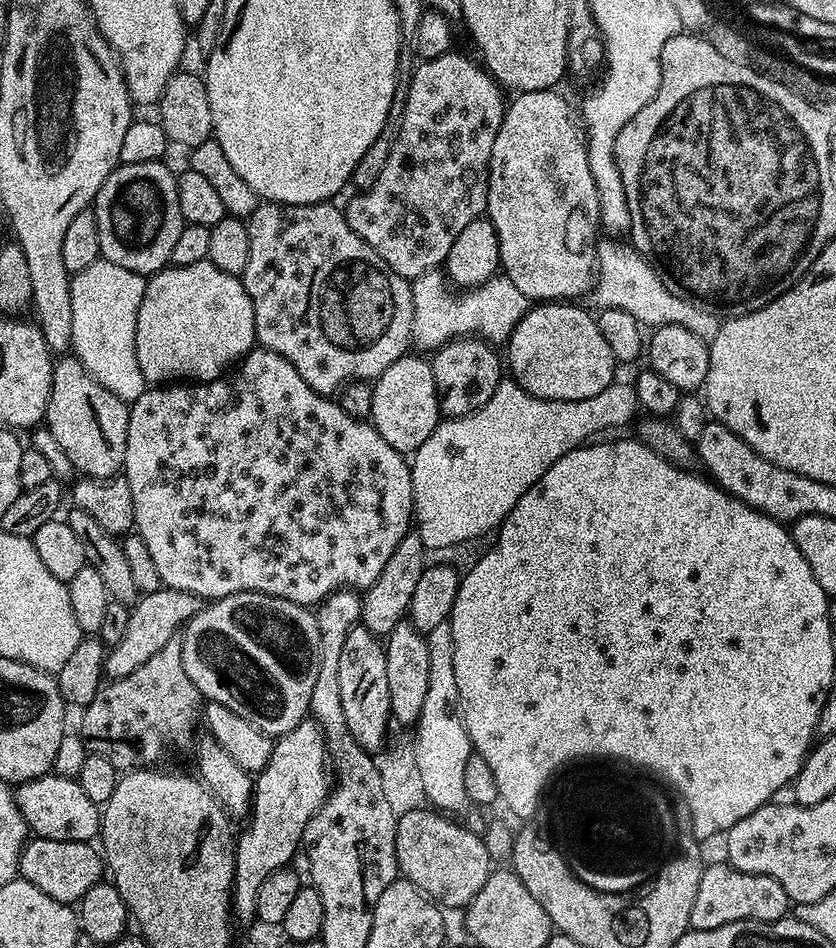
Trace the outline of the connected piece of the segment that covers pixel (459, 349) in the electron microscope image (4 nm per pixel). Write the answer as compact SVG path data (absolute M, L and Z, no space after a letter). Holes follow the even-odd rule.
M475 334L459 336L446 342L431 353L430 363L434 370L434 386L438 390L440 411L445 417L465 416L478 406L486 406L490 394L502 379L502 360L496 357L491 343ZM501 368L501 372L500 372Z

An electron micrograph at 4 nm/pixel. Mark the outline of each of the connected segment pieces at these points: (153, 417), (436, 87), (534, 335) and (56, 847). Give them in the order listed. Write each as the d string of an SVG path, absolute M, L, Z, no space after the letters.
M259 346L253 347L252 351L235 365L234 370L221 376L219 380L210 380L207 382L173 382L167 386L145 387L144 393L136 400L131 401L128 410L126 458L124 459L122 475L128 479L130 498L134 498L135 535L140 536L142 542L146 542L146 550L154 562L154 570L158 570L161 585L166 588L189 592L190 594L199 596L201 601L204 602L221 600L223 596L238 594L239 592L261 592L262 594L277 596L278 598L286 598L295 604L315 606L321 600L326 599L331 592L337 592L340 588L366 590L374 582L374 578L378 578L378 574L382 574L382 570L386 567L386 562L390 558L390 554L394 554L394 549L398 546L398 542L402 542L402 538L414 524L412 469L409 461L406 459L405 453L394 450L394 446L390 446L390 442L386 442L386 438L382 438L382 434L378 434L378 430L373 428L368 420L355 420L335 399L327 396L319 396L310 386L306 386L306 382L298 374L298 370L294 370L294 366L290 362L286 362L281 356L271 352L269 348Z
M453 50L442 54L442 58L417 63L408 84L408 101L400 116L400 129L395 129L390 158L386 158L378 182L356 194L348 208L343 209L350 230L362 237L376 251L378 258L391 266L394 274L409 282L439 269L448 259L454 238L486 212L491 150L502 124L506 97L501 85L473 60L459 50Z
M540 302L535 306L529 307L525 316L518 322L518 326L514 326L512 335L506 341L508 347L508 360L506 356L506 368L510 371L511 379L516 383L521 384L531 396L537 396L543 400L581 400L582 398L594 398L594 394L602 394L602 390L609 388L611 384L617 379L616 368L618 368L618 361L614 354L611 353L609 343L602 338L602 334L596 325L596 316L593 313L588 313L586 309L579 308L576 302Z
M32 838L25 843L20 855L19 875L26 882L38 886L42 894L50 894L58 902L75 905L90 890L90 886L101 883L106 865L101 853L92 849L91 843L83 840L42 840Z

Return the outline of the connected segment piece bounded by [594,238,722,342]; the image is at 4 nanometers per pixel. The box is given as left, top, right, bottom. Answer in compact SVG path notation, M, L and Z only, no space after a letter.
M604 238L599 241L596 256L596 276L594 293L596 292L597 309L621 308L640 321L641 325L659 326L677 324L686 326L690 334L698 334L705 342L711 342L718 334L722 320L716 317L715 311L687 300L685 296L675 296L662 282L655 268L648 259L631 243L621 242L616 238Z

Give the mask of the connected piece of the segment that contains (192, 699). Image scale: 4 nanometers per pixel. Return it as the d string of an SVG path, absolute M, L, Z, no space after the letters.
M179 635L170 638L158 654L153 654L134 674L126 674L126 678L118 678L105 683L100 692L88 704L83 705L84 717L80 720L78 734L84 739L89 752L102 754L102 758L110 758L118 770L135 770L141 766L156 766L175 748L191 749L194 744L192 731L201 719L202 697L200 691L190 682L186 674L186 666L182 662L182 639Z

